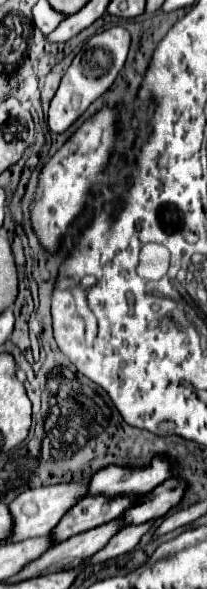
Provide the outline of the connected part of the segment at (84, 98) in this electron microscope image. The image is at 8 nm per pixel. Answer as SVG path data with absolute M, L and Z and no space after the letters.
M115 26L101 34L95 34L85 44L85 48L73 58L69 70L65 72L65 76L61 80L61 86L57 88L57 92L51 100L49 116L47 116L47 124L49 124L51 132L57 132L57 134L65 132L87 110L87 106L113 84L113 80L117 78L119 70L125 64L125 58L129 52L129 42L131 42L129 32L121 26Z

